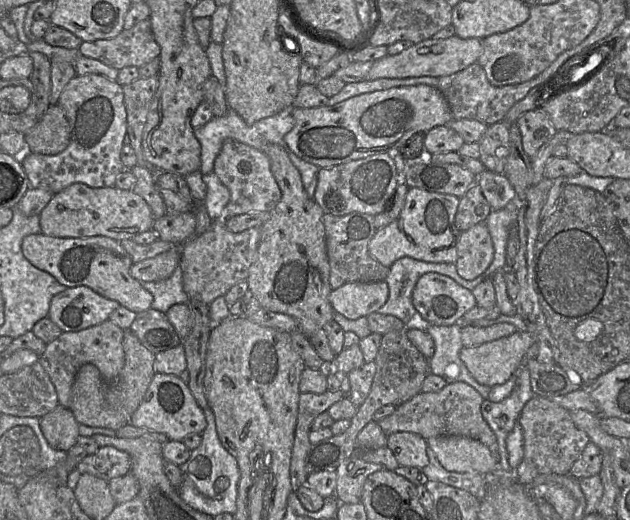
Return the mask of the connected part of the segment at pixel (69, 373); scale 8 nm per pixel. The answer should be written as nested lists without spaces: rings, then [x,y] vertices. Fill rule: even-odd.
[[[107,320],[81,331],[62,332],[57,339],[46,344],[45,351],[39,356],[39,363],[55,388],[59,405],[69,409],[76,373],[85,364],[98,368],[102,379],[107,384],[117,383],[125,364],[124,333],[124,329]]]

